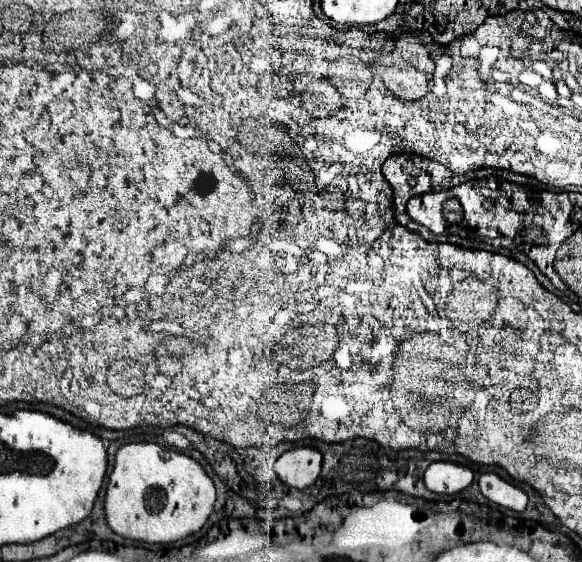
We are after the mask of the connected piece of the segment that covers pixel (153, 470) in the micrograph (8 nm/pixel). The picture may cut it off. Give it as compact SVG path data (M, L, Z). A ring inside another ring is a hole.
M128 443L118 449L106 487L106 519L114 533L146 543L174 543L198 533L214 503L216 487L192 457L176 449L164 451L156 443Z

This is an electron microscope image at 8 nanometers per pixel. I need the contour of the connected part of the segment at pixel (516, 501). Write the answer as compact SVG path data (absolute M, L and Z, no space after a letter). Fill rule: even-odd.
M496 473L480 475L478 483L480 483L482 495L502 507L508 507L512 511L524 511L528 505L528 495L520 487L498 477Z

